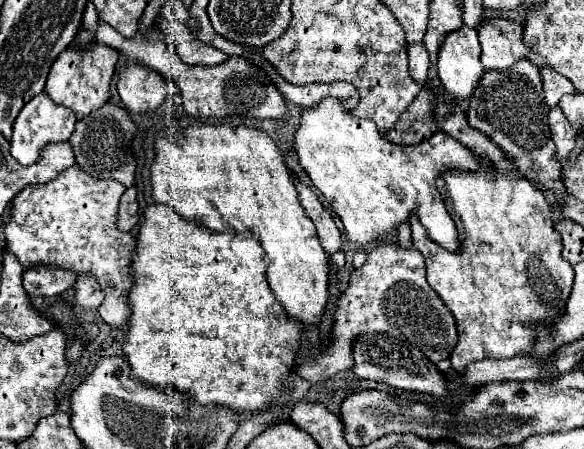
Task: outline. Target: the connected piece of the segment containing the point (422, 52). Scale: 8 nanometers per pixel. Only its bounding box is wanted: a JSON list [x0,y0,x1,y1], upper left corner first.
[408,45,430,85]

